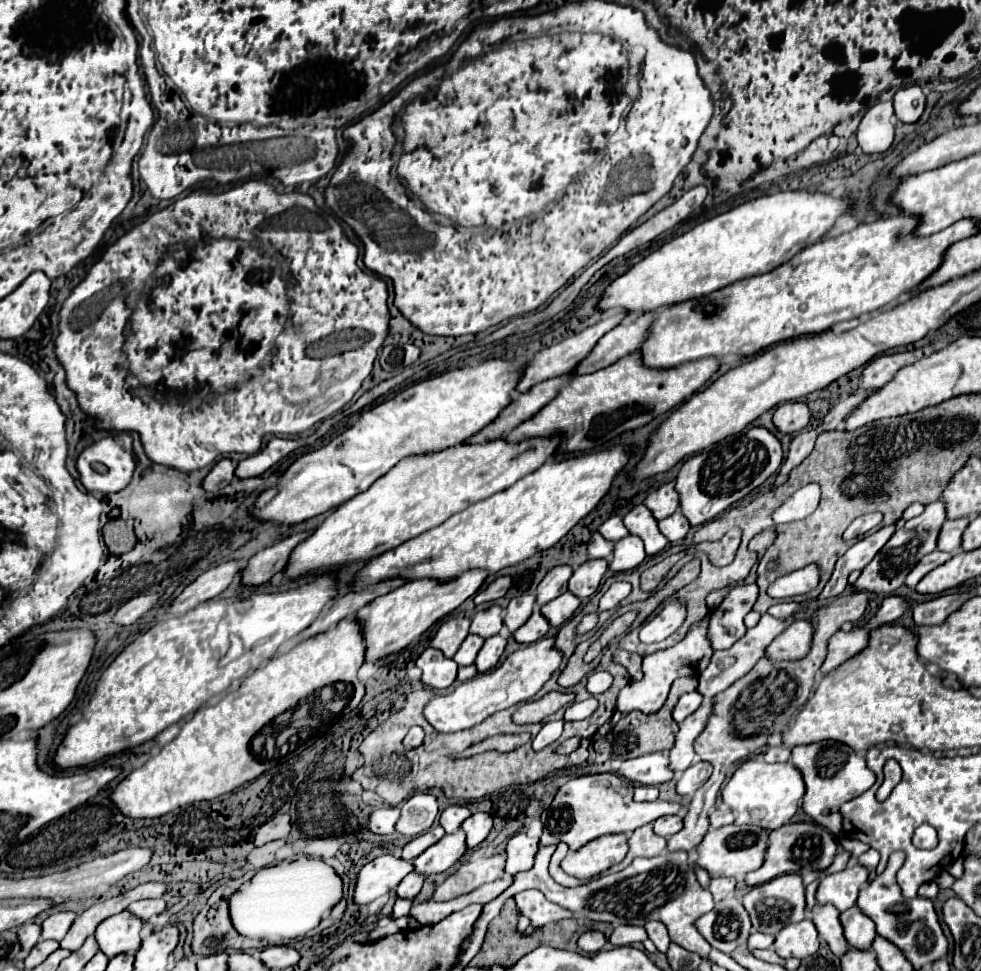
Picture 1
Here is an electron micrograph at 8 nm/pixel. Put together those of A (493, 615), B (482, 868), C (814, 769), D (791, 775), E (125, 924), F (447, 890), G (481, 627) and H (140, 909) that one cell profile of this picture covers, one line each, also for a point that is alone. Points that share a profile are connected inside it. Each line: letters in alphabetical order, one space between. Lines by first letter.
A G
B F
C
D
E
H

